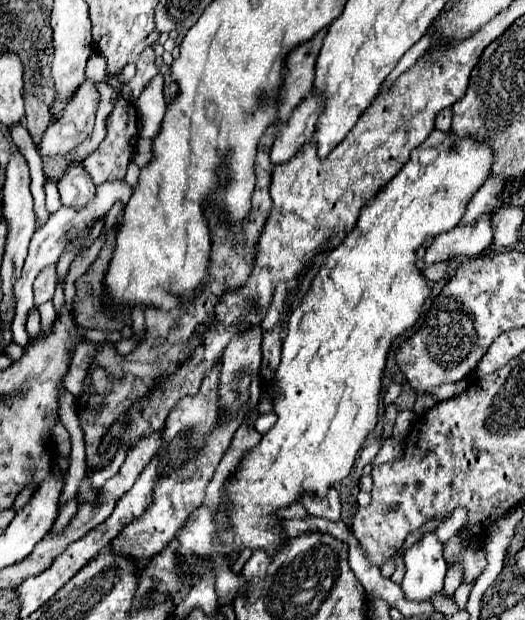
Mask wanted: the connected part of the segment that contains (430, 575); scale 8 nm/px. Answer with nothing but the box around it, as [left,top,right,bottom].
[401,532,447,602]

